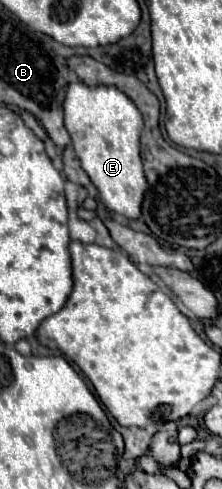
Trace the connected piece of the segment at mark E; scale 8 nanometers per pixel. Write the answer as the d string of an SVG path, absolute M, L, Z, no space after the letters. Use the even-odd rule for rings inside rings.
M75 81L69 83L65 93L63 113L65 129L71 135L81 167L99 189L103 205L119 215L125 215L127 219L137 219L141 215L141 201L147 181L139 155L143 121L135 103L113 85L89 87L83 81Z

